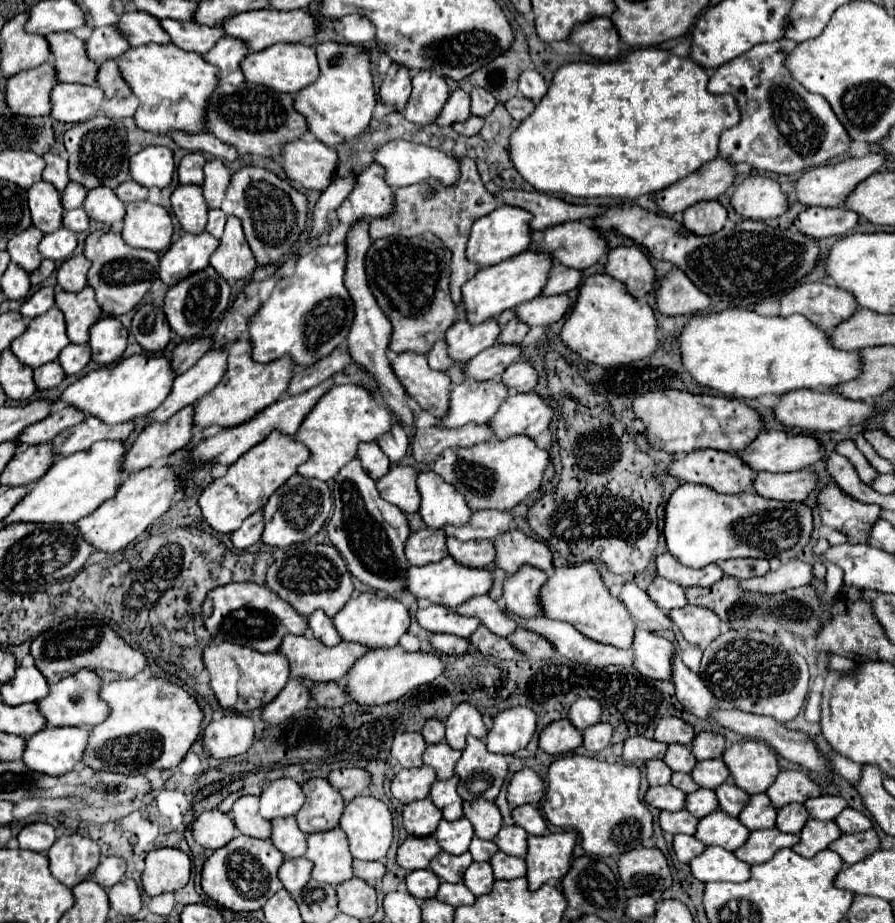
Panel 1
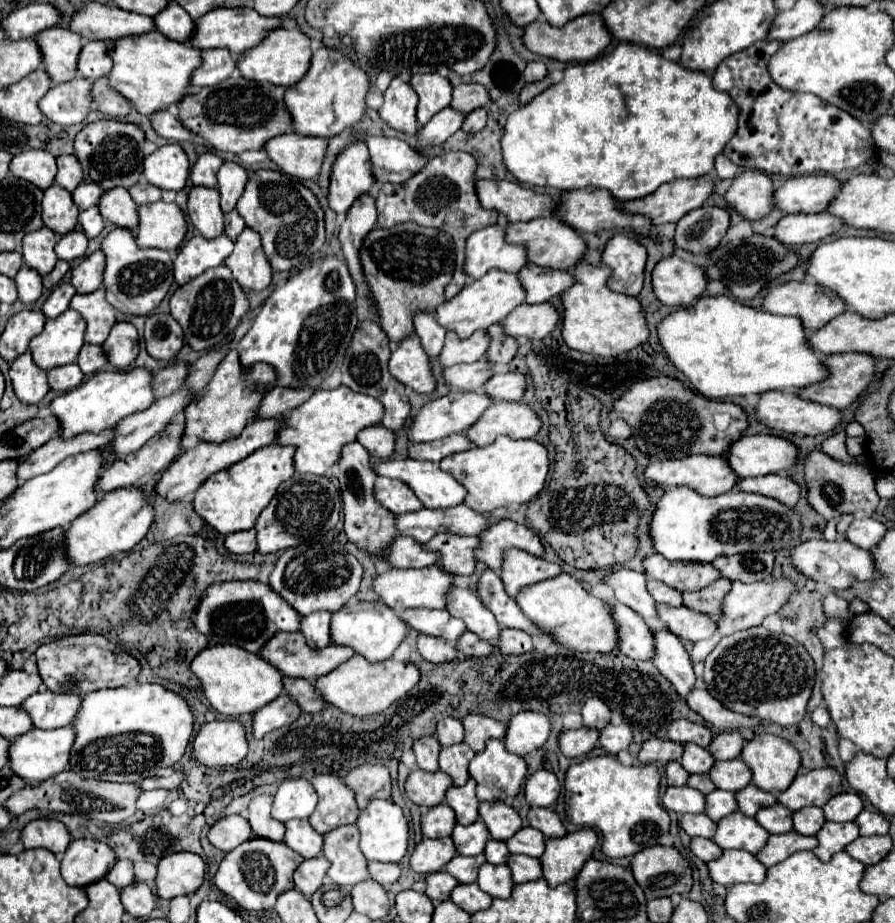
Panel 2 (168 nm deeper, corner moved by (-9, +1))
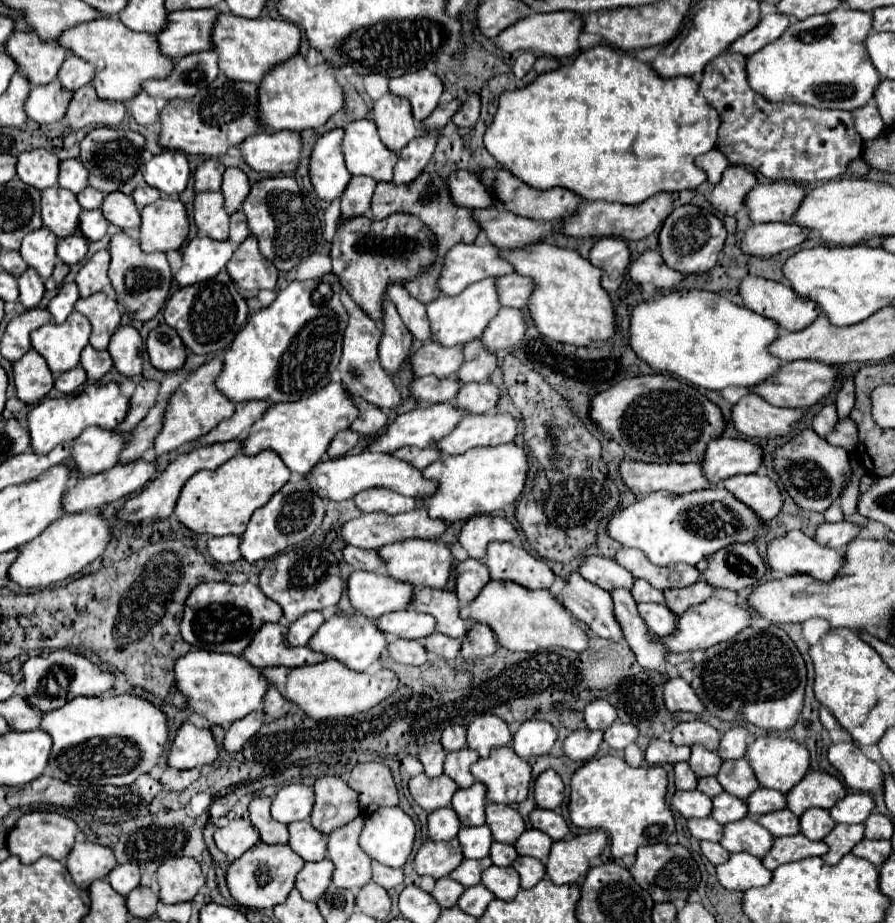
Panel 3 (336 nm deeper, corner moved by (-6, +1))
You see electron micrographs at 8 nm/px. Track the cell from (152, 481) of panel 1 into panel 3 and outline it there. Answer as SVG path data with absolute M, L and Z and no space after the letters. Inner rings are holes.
M77 513L63 515L55 523L47 525L43 535L31 539L31 543L19 549L15 563L11 563L7 577L17 589L39 589L63 581L103 555L109 543L109 523L101 513Z

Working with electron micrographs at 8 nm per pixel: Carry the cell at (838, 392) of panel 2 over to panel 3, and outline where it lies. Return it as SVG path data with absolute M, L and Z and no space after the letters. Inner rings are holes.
M791 361L791 363L783 363L781 369L775 371L775 375L771 375L771 379L751 387L749 391L757 393L767 403L777 405L777 407L807 409L807 407L819 403L821 399L825 399L829 395L829 391L835 385L837 375L839 375L837 369L827 365L827 363L819 363L819 361Z

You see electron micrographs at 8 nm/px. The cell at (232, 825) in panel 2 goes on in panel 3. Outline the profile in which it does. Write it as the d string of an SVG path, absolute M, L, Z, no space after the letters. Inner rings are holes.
M233 819L233 821L229 821L227 827L217 829L217 833L215 833L215 843L227 855L229 861L239 859L239 855L243 855L243 851L251 849L259 841L261 839L259 839L257 829L247 819Z

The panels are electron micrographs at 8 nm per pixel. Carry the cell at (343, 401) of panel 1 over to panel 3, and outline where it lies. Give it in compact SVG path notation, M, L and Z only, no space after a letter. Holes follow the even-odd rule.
M329 383L327 387L319 389L317 393L309 395L307 399L295 401L295 403L275 403L265 409L261 419L257 419L247 431L247 435L241 441L241 451L245 455L257 455L263 449L275 451L285 465L299 475L307 475L313 465L321 461L325 455L331 439L337 431L349 429L351 421L359 415L357 407L345 393L341 383Z

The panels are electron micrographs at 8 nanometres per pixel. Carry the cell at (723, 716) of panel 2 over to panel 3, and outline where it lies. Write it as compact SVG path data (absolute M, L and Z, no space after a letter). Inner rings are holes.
M673 677L663 685L663 701L671 713L691 711L691 713L703 715L705 711L703 703L695 697L695 691L691 689L691 685L681 677Z

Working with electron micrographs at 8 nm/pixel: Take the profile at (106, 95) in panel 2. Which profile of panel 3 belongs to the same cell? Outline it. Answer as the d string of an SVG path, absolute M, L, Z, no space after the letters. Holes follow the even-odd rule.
M85 85L73 93L69 109L65 113L69 129L81 129L99 123L109 127L119 127L123 117L125 117L125 105L99 99L91 85Z

